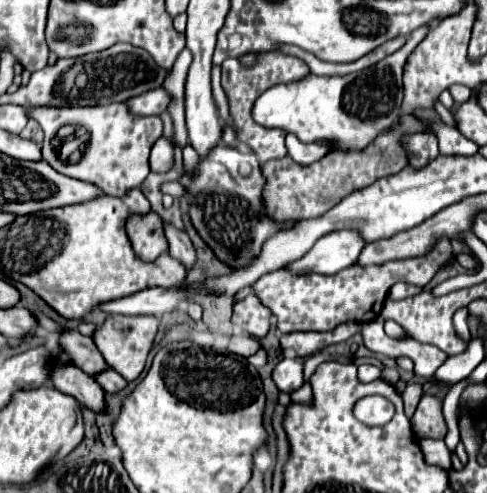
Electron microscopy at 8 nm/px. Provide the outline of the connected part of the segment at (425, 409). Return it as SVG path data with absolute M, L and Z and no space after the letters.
M424 395L410 423L412 423L412 431L416 437L442 439L446 435L446 423L442 417L442 401L438 397Z

